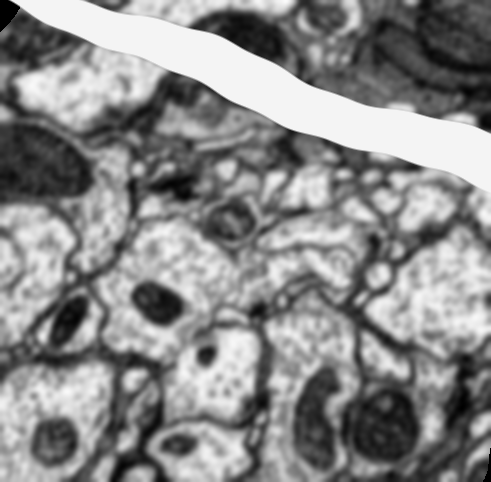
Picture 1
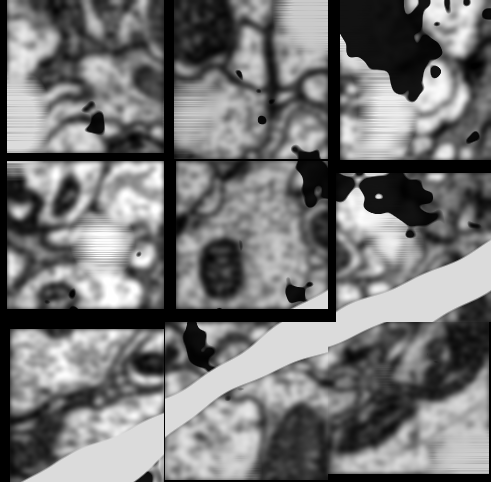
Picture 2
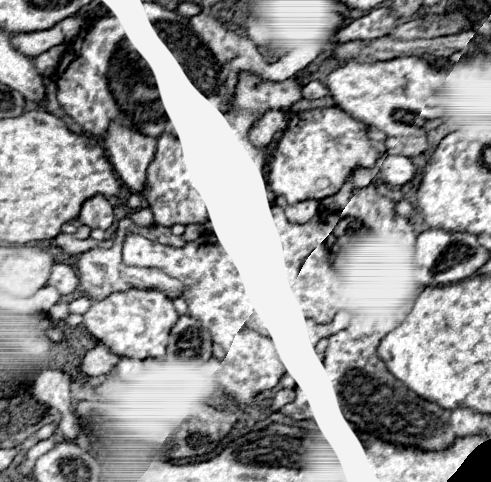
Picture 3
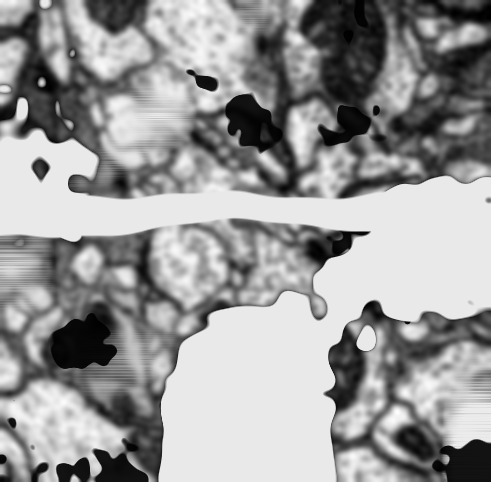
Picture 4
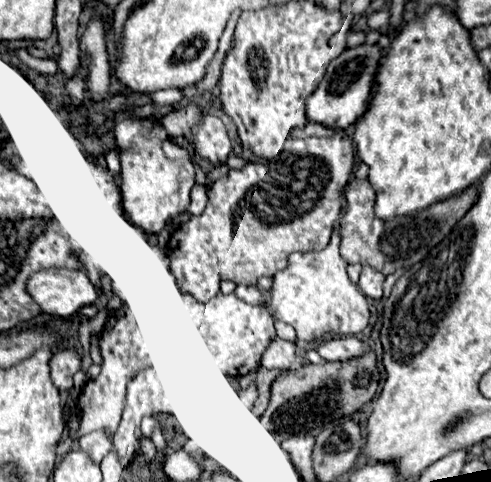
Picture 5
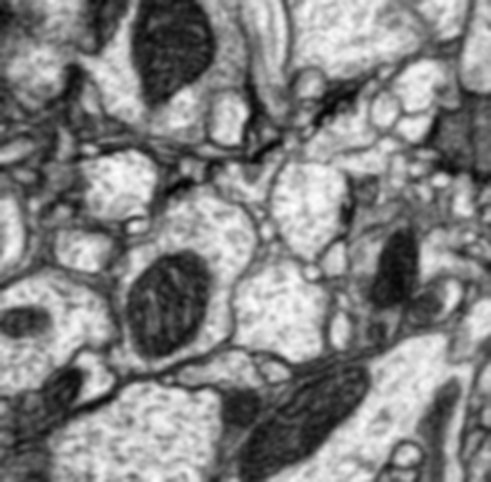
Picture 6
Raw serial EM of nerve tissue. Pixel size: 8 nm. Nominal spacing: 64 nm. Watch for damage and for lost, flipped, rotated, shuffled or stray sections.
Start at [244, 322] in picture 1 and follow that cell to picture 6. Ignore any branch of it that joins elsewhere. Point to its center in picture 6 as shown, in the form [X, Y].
[137, 227]

